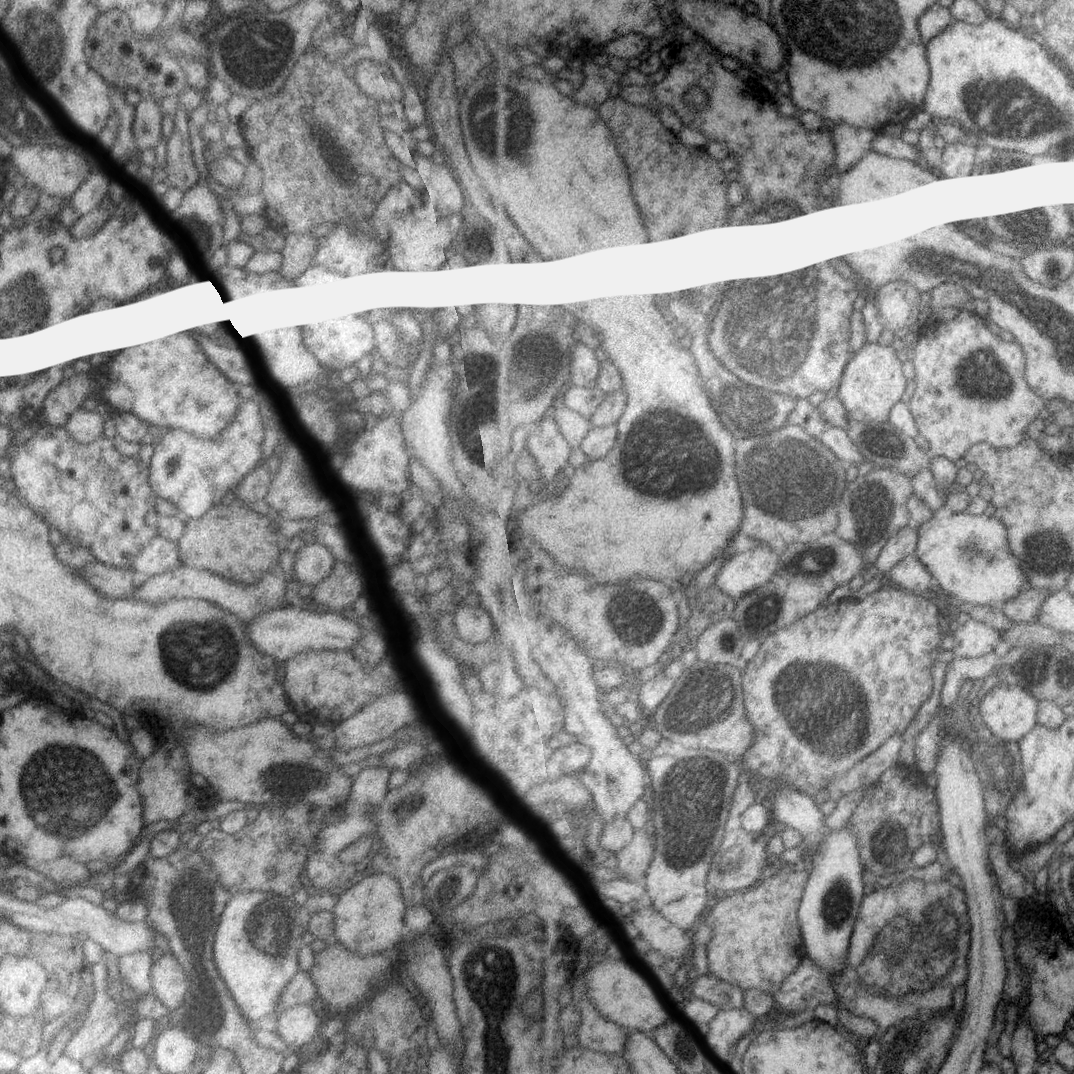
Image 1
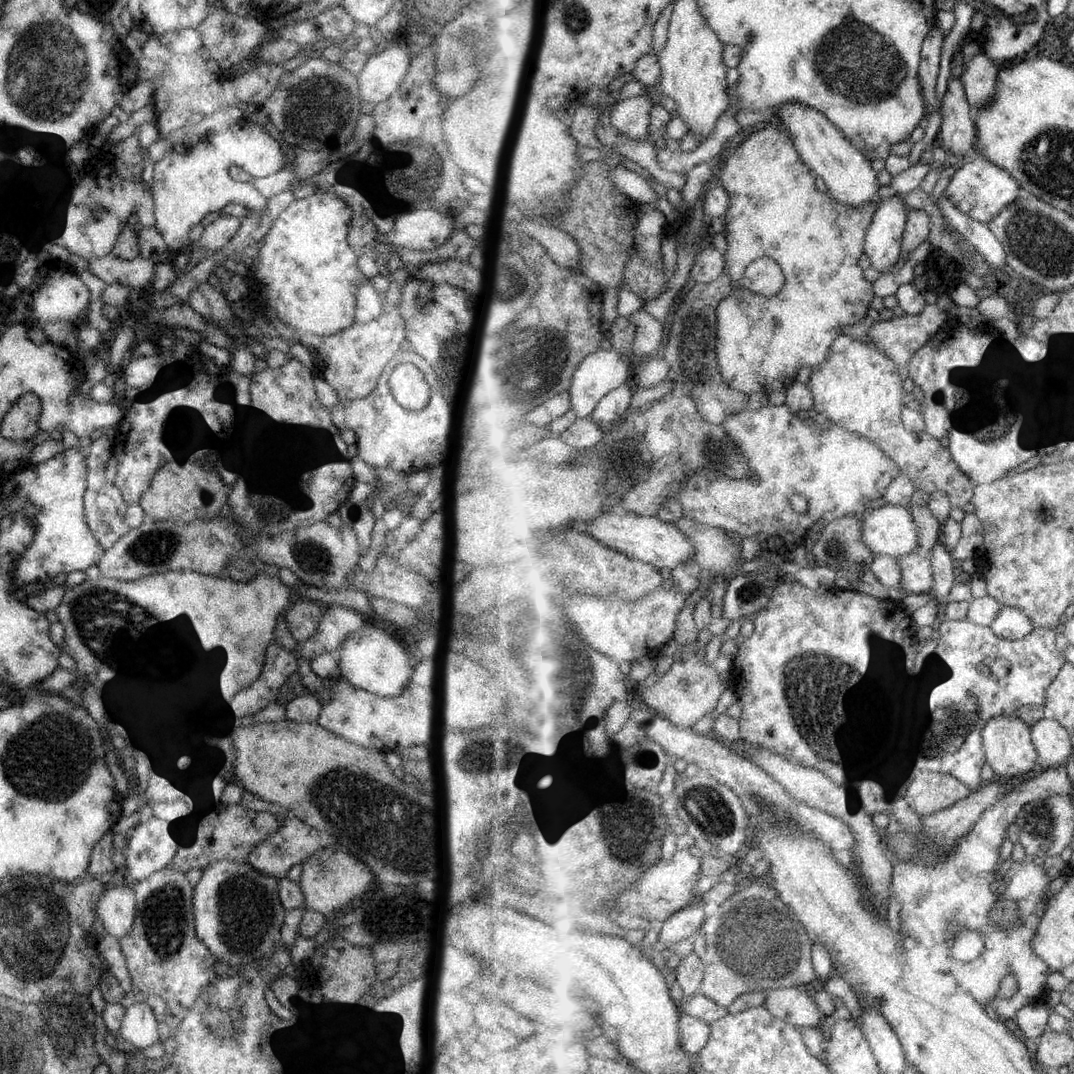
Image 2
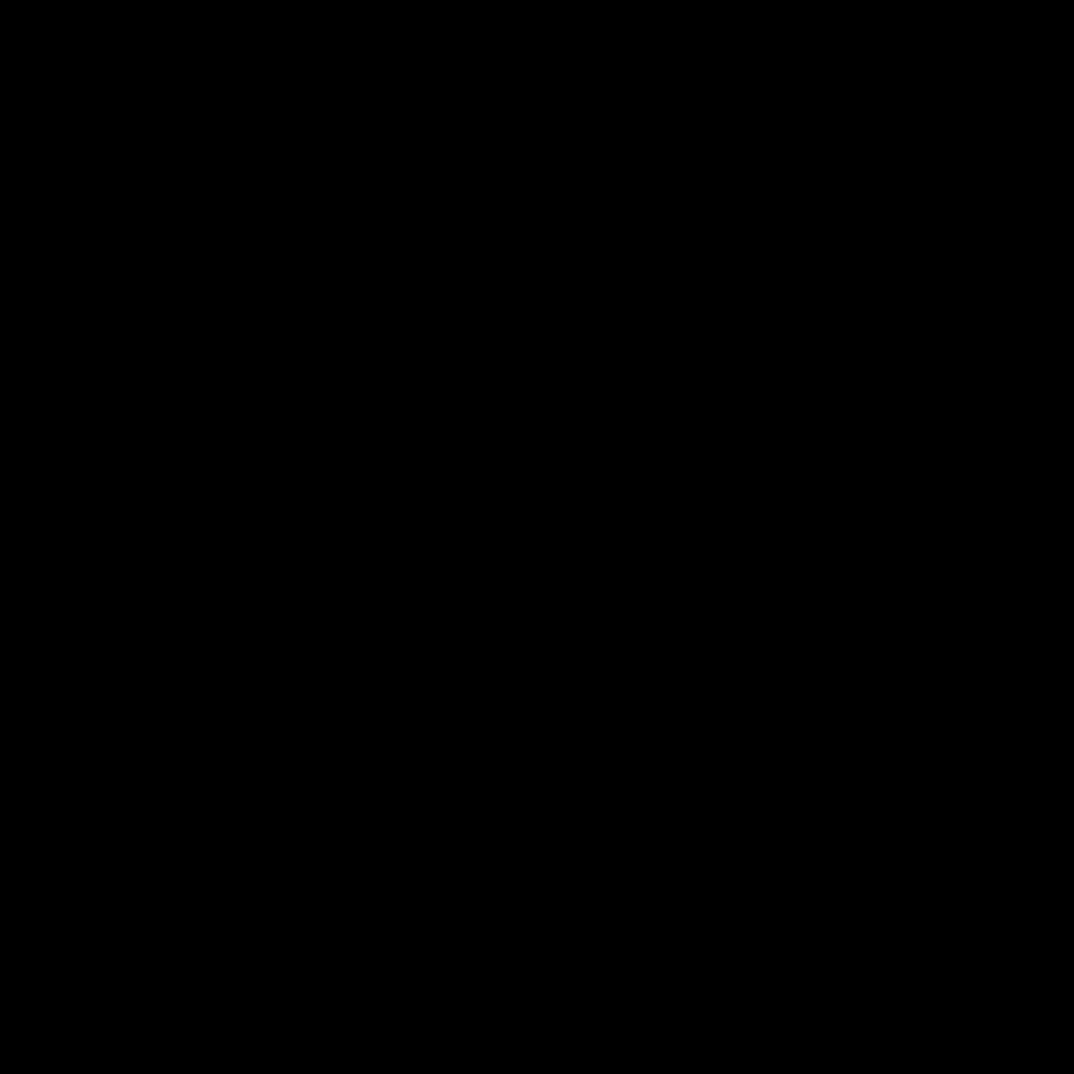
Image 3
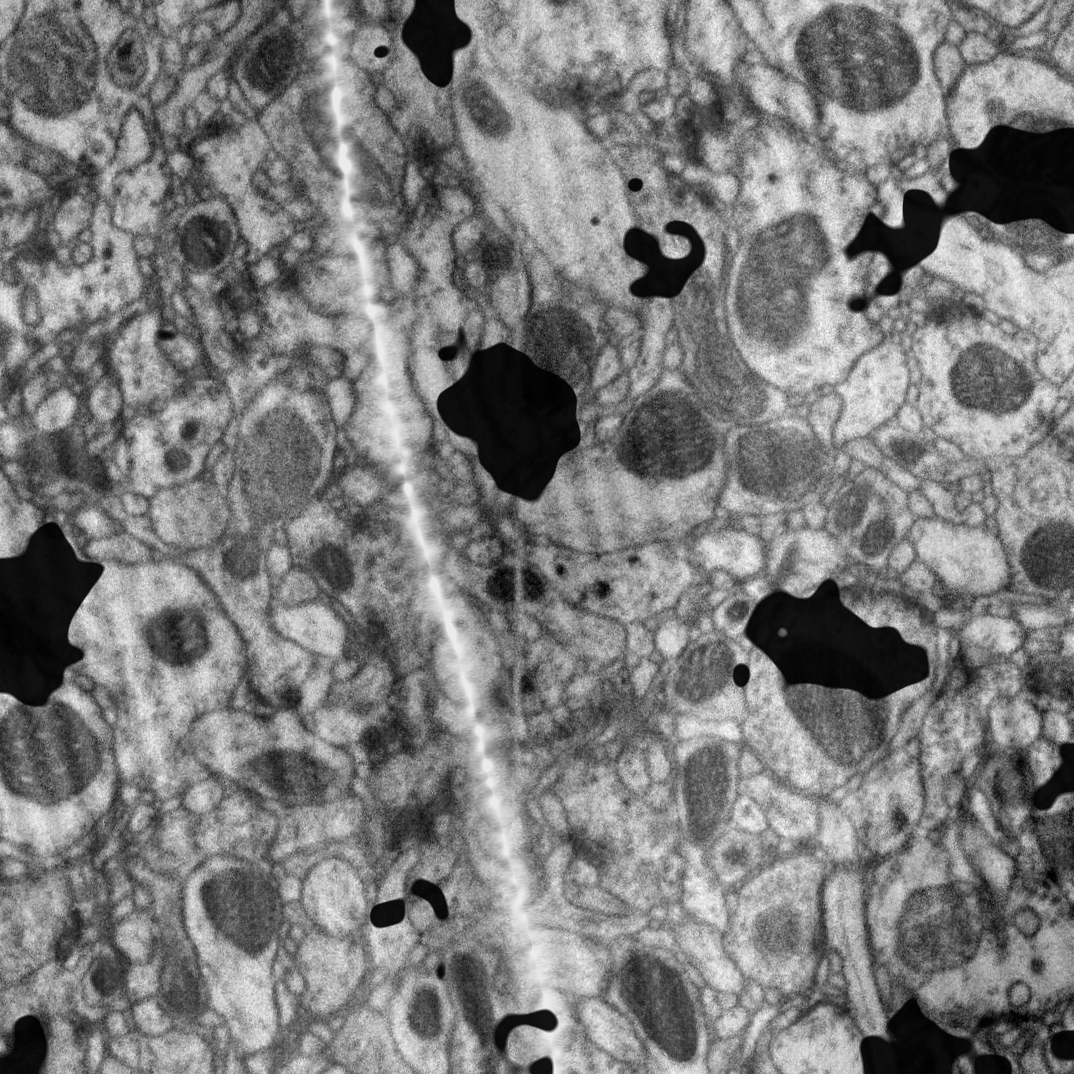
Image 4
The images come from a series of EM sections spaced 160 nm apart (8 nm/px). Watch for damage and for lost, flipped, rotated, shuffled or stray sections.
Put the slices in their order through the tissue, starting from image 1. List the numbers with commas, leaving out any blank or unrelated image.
1, 4, 2

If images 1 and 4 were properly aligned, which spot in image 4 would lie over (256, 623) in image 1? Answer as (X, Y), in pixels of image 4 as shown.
(223, 600)

